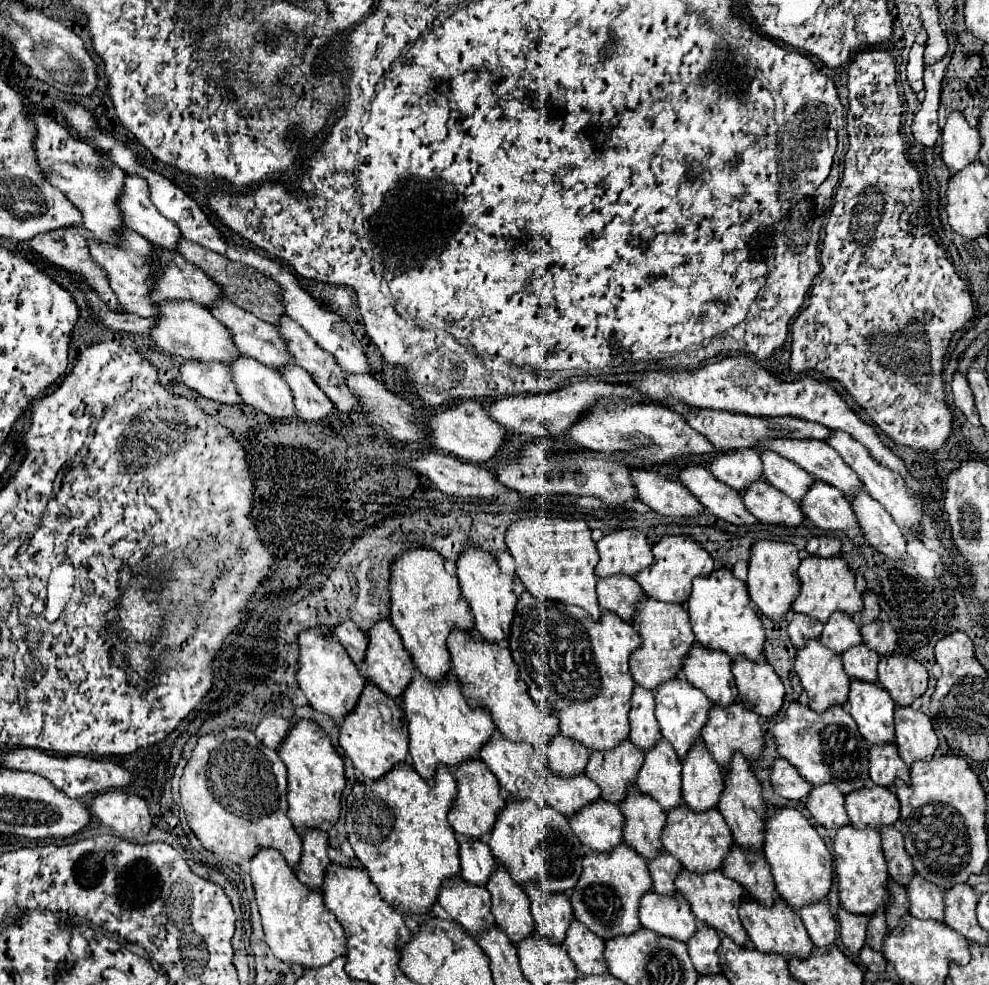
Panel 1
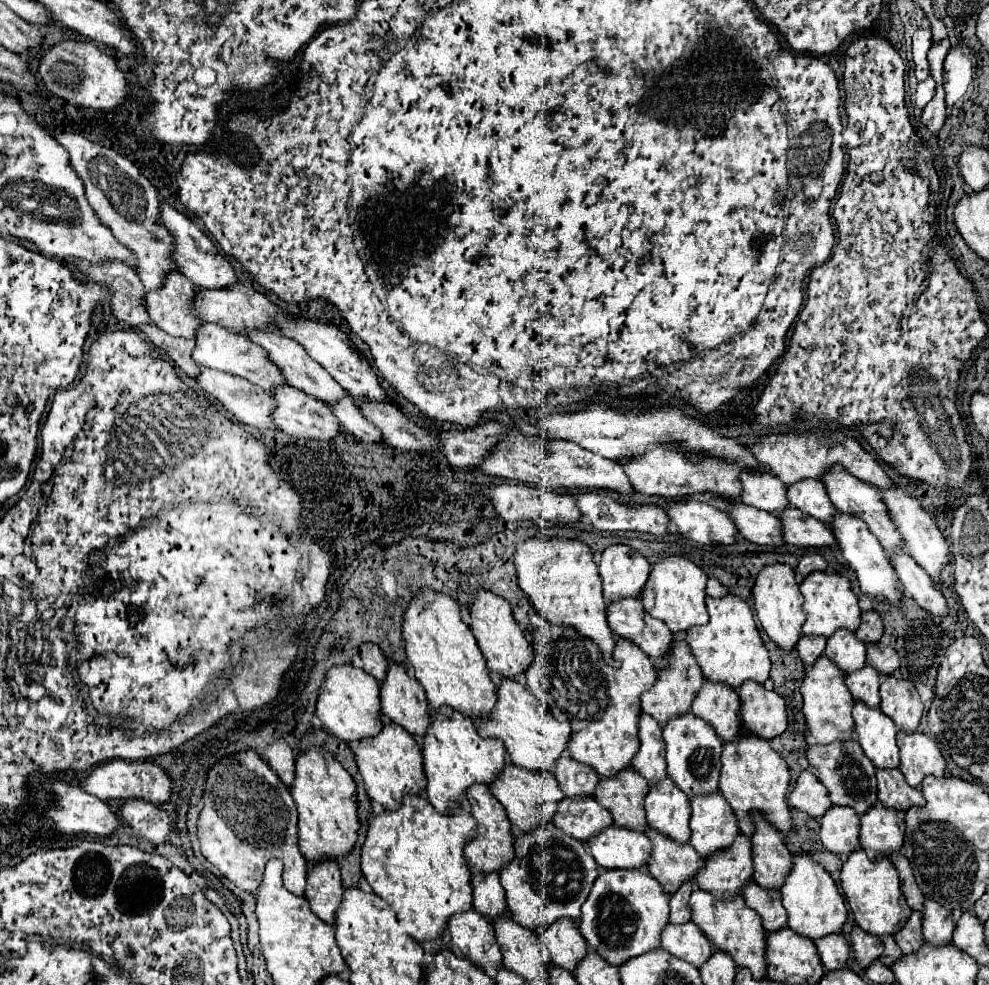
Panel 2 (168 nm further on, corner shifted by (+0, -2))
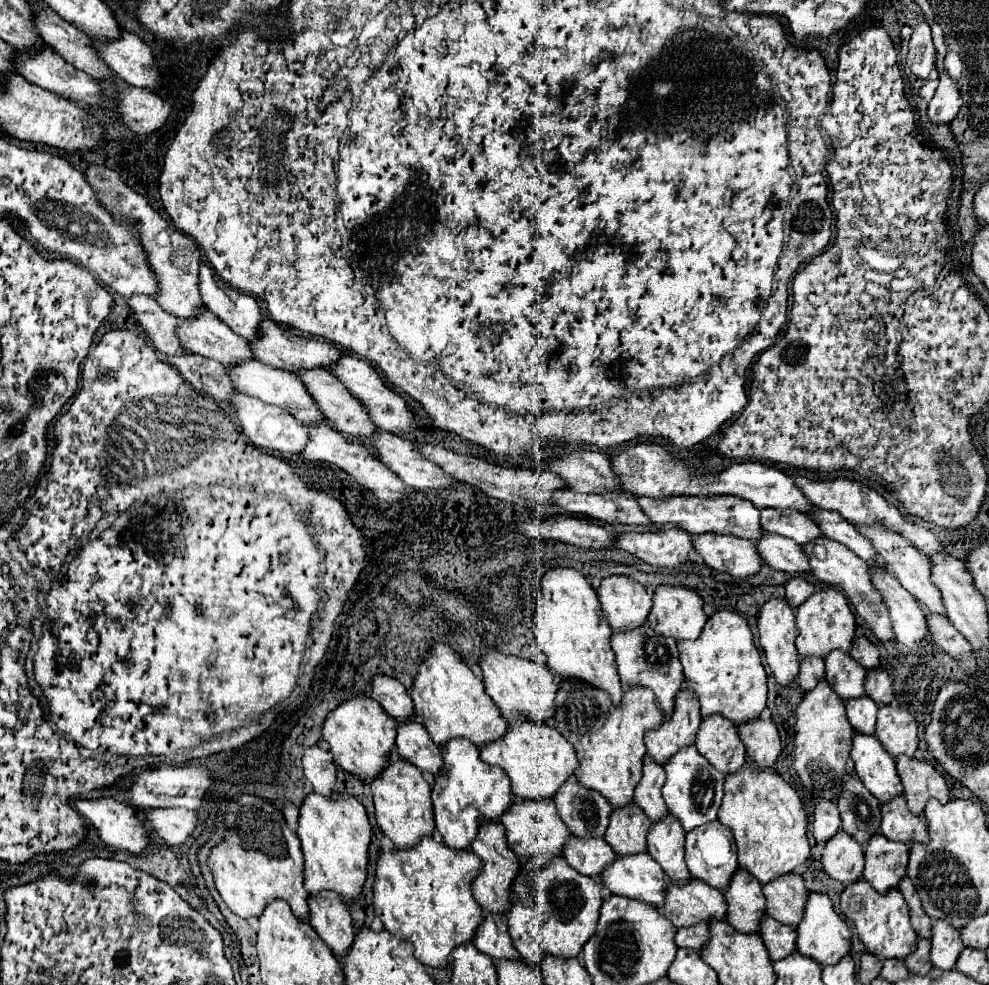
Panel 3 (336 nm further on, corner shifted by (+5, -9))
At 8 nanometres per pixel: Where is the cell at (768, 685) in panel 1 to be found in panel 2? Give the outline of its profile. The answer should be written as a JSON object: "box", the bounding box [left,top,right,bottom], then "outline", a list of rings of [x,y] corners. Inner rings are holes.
{"box":[739,681,787,739],"outline":[[[745,681],[739,687],[739,699],[741,719],[749,733],[771,739],[787,729],[785,699],[767,689],[763,683]]]}

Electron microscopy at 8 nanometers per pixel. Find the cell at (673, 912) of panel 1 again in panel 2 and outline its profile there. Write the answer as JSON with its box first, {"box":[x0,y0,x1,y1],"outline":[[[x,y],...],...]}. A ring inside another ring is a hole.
{"box":[661,921,713,967],"outline":[[[693,921],[681,925],[667,923],[665,931],[661,931],[661,947],[675,957],[683,957],[695,967],[705,963],[713,953],[709,939],[705,939],[705,933],[695,927]]]}

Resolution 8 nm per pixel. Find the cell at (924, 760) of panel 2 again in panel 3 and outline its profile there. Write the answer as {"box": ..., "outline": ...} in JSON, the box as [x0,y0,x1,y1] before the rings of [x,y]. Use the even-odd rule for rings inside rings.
{"box":[896,756,950,816],"outline":[[[898,756],[896,768],[904,786],[904,798],[908,802],[908,810],[912,814],[922,816],[924,806],[930,798],[936,798],[940,802],[950,800],[946,782],[932,764],[908,756]]]}

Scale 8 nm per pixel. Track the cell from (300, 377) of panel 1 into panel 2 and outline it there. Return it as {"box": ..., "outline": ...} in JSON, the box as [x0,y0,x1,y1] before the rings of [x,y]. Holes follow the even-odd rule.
{"box":[329,397,381,443],"outline":[[[349,397],[341,399],[341,403],[337,403],[337,407],[329,407],[329,409],[333,411],[333,415],[341,423],[341,427],[345,431],[353,433],[355,437],[359,437],[361,441],[369,441],[369,443],[381,441],[381,433],[357,411],[357,407],[353,405],[353,401]]]}

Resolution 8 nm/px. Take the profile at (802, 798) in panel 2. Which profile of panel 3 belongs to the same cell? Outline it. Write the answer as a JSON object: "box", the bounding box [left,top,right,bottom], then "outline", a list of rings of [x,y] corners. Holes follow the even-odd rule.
{"box":[812,800,842,844],"outline":[[[820,800],[818,806],[814,808],[814,822],[812,822],[812,834],[816,842],[824,844],[828,838],[832,838],[832,834],[840,830],[840,826],[842,826],[842,820],[836,804],[828,800]]]}

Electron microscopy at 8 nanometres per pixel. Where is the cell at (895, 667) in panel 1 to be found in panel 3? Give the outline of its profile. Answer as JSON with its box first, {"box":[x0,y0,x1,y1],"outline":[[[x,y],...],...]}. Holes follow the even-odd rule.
{"box":[876,706,918,758],"outline":[[[880,706],[876,722],[876,738],[890,756],[908,756],[914,758],[918,748],[918,724],[912,714],[898,706]]]}

